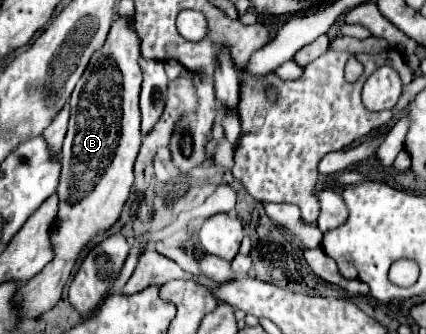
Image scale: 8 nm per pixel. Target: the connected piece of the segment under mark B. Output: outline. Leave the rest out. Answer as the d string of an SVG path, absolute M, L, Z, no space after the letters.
M118 16L110 28L106 42L92 54L92 60L88 62L84 76L78 80L70 96L70 126L64 138L64 148L62 148L64 166L62 166L62 176L58 186L60 212L58 212L58 224L52 232L52 244L54 244L56 256L38 276L28 280L20 288L20 312L24 318L38 318L60 300L60 294L86 244L92 242L96 236L108 232L118 222L122 214L122 206L130 196L130 188L134 182L132 166L142 144L140 106L138 106L142 72L140 72L138 58L140 58L140 36L134 28L134 18Z

